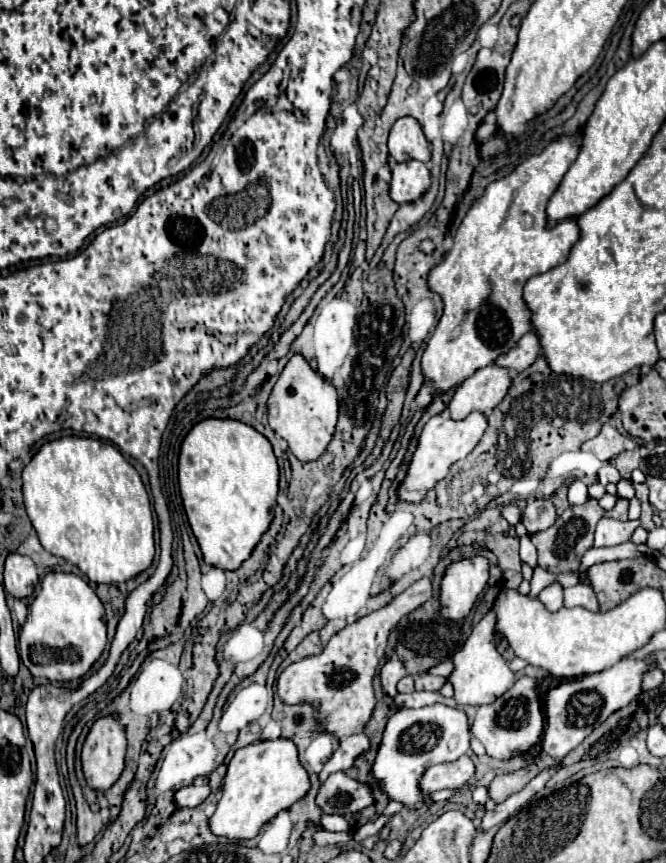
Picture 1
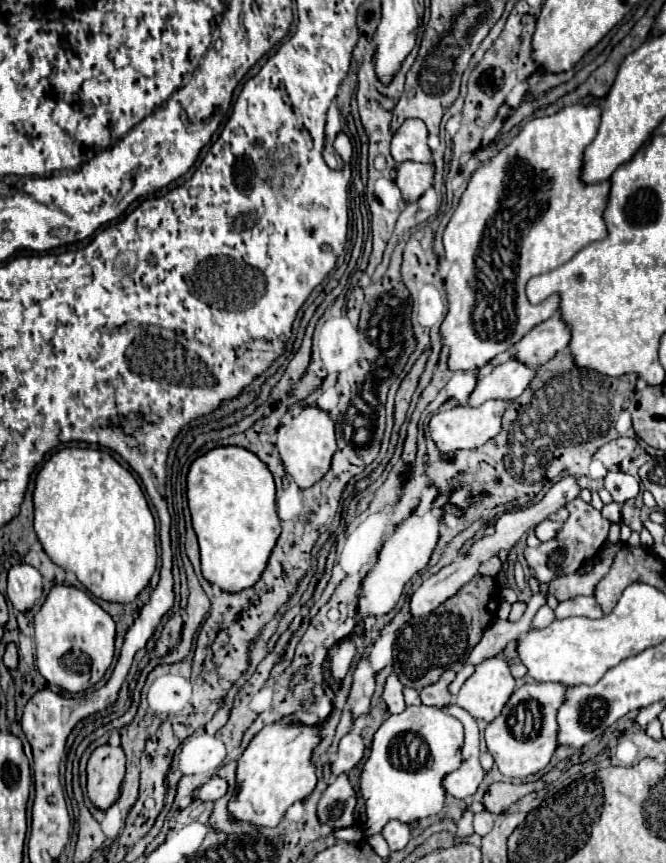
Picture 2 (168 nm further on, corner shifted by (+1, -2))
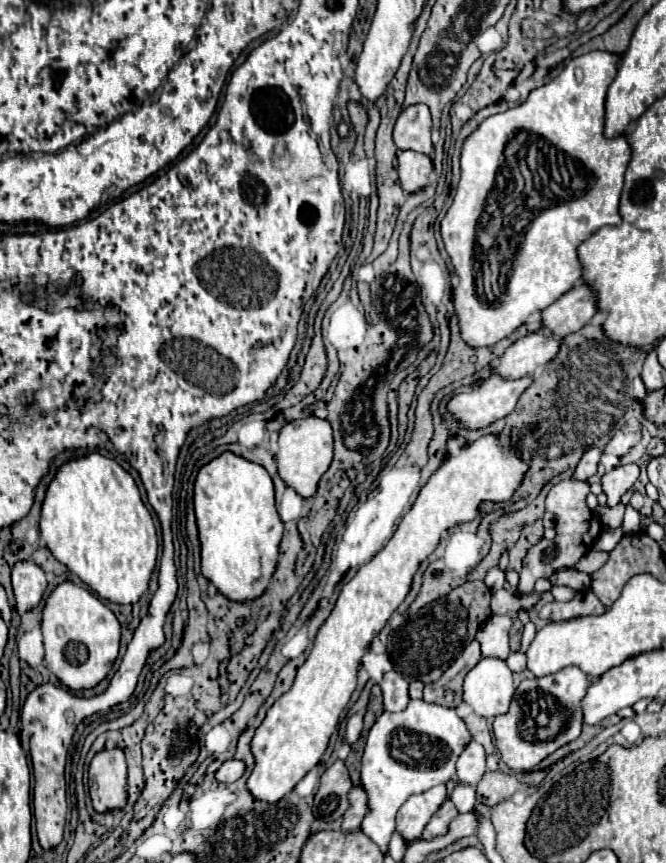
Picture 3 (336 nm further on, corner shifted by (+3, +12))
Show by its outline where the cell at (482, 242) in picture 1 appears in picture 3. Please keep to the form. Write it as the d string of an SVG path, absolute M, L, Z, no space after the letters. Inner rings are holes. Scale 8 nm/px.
M589 51L585 55L573 57L555 79L551 79L543 87L533 89L529 93L529 97L521 105L511 107L511 109L507 109L503 113L487 117L465 139L463 149L461 149L461 181L459 181L459 187L457 187L455 201L453 201L451 209L447 211L447 215L441 221L441 235L443 235L443 241L445 241L445 249L451 255L455 271L457 271L457 275L461 279L459 289L455 291L455 313L459 317L461 335L463 335L463 339L465 339L467 345L471 345L471 347L495 345L499 339L509 337L519 325L523 325L529 315L539 313L545 307L549 307L553 301L557 301L583 275L583 265L579 263L577 247L583 241L587 241L601 227L605 227L605 225L619 225L621 223L619 197L621 197L621 189L623 189L625 169L627 169L627 165L631 161L631 147L627 143L625 133L619 135L619 137L613 137L613 139L607 139L603 135L603 129L605 129L605 97L607 97L609 85L613 83L615 75L617 75L619 61L621 61L621 57L617 53L611 53L611 51ZM531 149L533 149L533 157L535 157L533 165L529 165L529 161L527 161Z

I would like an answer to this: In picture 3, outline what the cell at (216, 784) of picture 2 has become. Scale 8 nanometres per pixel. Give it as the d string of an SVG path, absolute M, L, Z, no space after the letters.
M229 759L229 761L225 761L221 767L219 767L219 771L217 771L217 779L221 781L221 783L233 783L233 781L237 781L243 773L245 773L245 763L243 761L239 761L239 759Z

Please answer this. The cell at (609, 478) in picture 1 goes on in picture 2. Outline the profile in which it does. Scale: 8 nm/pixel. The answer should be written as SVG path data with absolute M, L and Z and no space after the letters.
M609 471L605 475L605 489L613 495L613 501L625 503L639 493L639 483L637 483L635 477L631 477L627 473Z

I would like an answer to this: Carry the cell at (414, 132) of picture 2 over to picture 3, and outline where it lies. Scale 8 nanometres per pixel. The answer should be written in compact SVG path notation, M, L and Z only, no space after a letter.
M411 105L401 111L393 129L395 145L405 151L419 151L423 155L431 155L431 115L427 105Z

